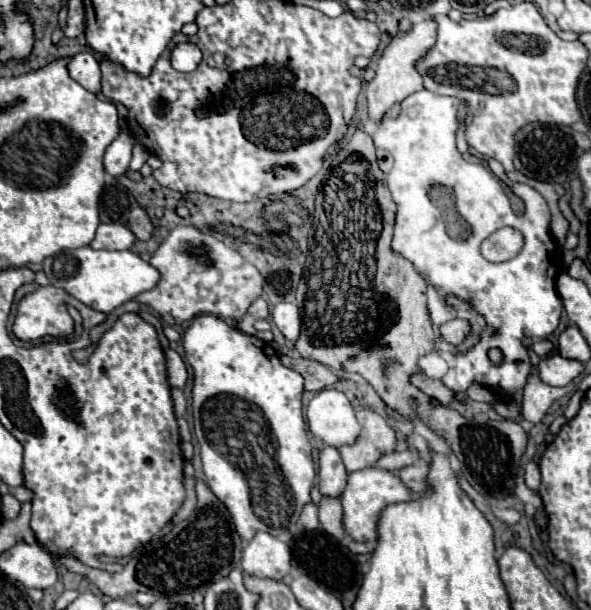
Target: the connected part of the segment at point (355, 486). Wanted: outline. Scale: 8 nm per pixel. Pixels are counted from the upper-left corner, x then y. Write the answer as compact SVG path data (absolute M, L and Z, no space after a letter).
M366 467L362 471L354 471L348 475L348 483L346 483L346 489L340 495L340 499L342 499L342 507L344 507L344 517L342 517L344 531L358 543L374 545L376 543L376 521L378 521L380 511L390 503L410 501L412 495L394 473L382 471L376 467Z

